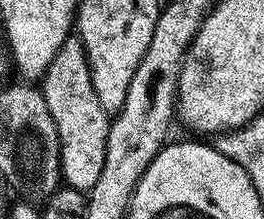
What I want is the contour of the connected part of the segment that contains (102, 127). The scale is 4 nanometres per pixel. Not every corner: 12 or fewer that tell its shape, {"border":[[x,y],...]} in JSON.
{"border":[[90,67],[45,71],[65,186],[89,192],[111,116]]}

